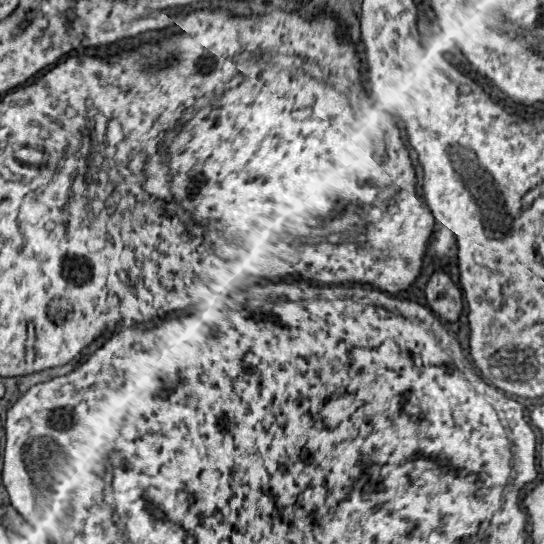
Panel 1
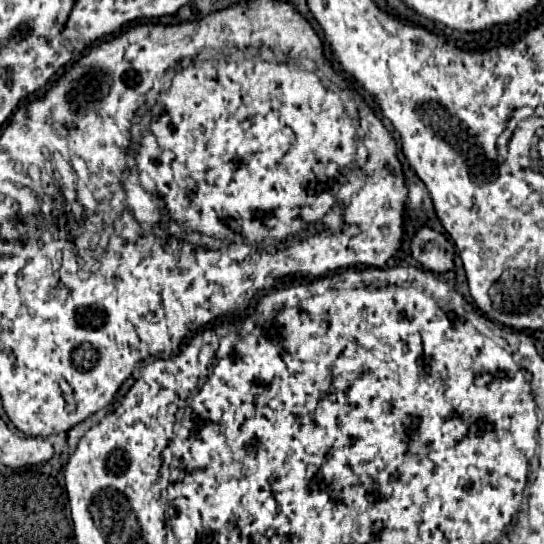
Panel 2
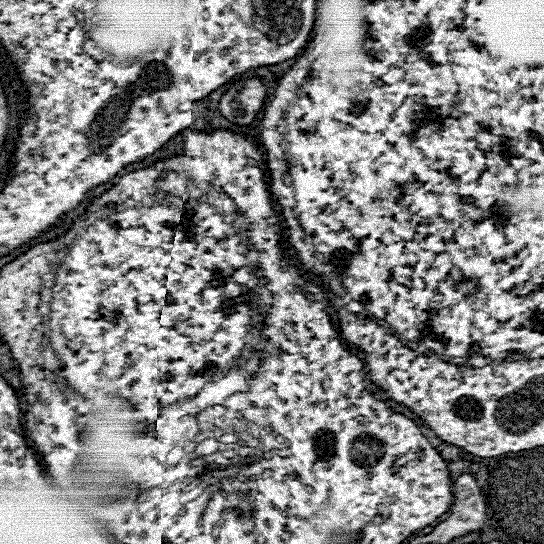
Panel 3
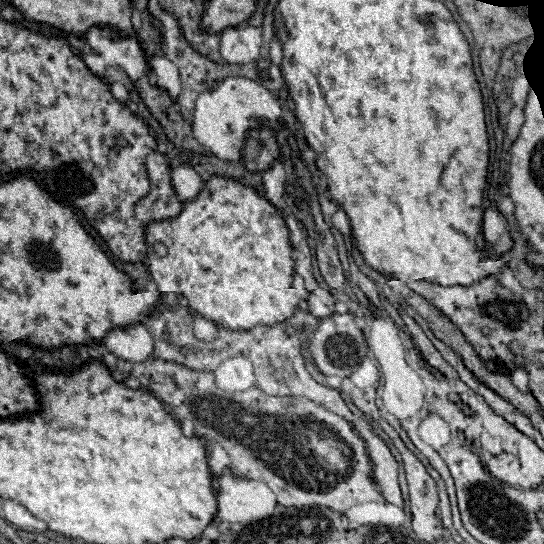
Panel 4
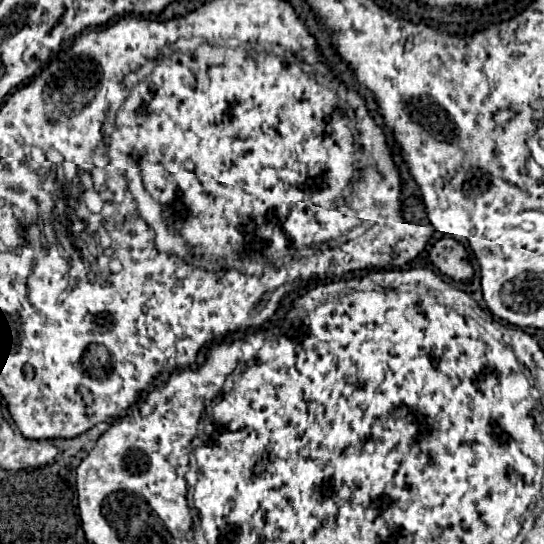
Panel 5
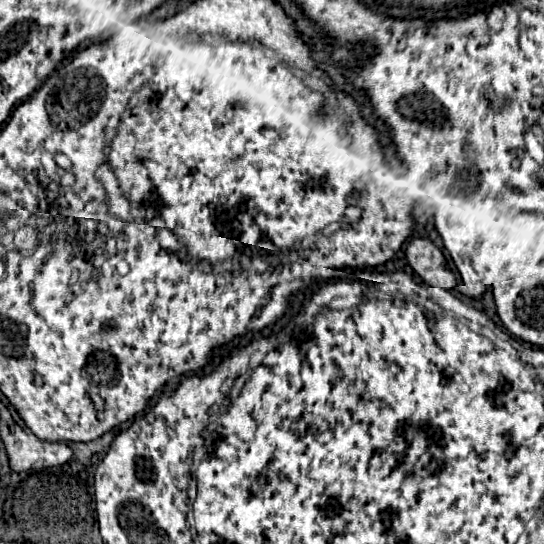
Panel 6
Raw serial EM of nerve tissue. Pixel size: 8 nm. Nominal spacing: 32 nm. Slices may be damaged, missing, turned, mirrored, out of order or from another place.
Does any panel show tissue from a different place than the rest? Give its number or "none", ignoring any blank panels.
4

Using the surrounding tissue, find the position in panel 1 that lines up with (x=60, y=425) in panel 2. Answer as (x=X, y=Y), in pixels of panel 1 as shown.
(x=16, y=372)

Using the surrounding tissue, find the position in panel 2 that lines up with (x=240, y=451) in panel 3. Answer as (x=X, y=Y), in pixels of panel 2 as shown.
(x=78, y=228)

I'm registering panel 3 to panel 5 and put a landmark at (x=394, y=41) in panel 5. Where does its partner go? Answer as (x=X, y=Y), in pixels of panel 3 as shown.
(x=34, y=167)

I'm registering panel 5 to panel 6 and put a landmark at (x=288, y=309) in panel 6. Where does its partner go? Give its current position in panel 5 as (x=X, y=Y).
(x=285, y=310)

